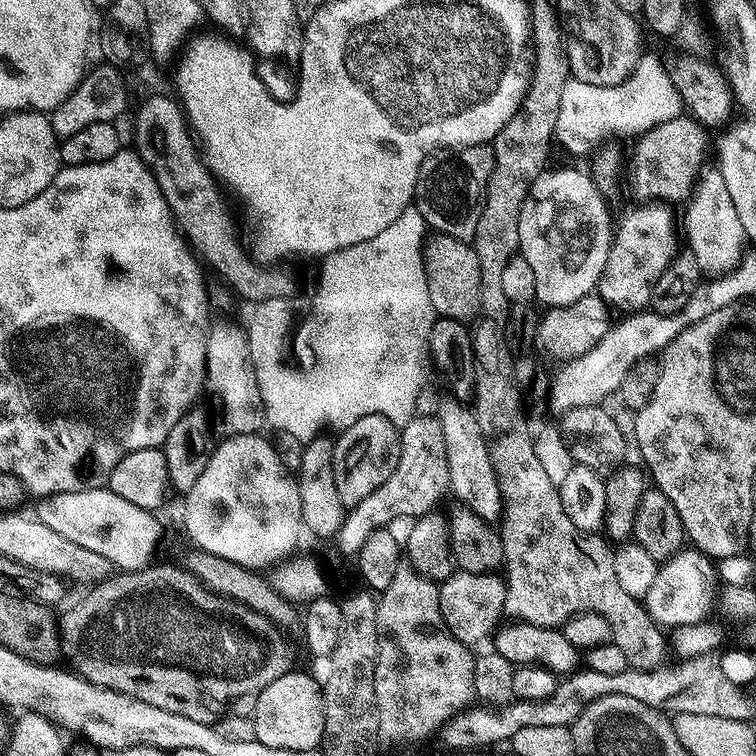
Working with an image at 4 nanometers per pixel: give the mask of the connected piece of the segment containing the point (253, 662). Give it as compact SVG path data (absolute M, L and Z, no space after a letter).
M156 562L138 572L121 571L119 574L109 575L107 580L101 580L89 588L92 589L65 616L59 617L60 648L66 660L68 656L69 662L72 663L69 664L71 671L75 672L77 676L81 676L82 679L89 680L91 684L97 684L99 688L109 688L115 692L138 698L142 702L150 702L150 706L170 710L170 714L182 714L193 722L214 726L227 716L252 716L256 711L258 694L262 694L262 690L266 690L266 686L270 686L270 682L293 671L292 648L288 645L287 638L276 629L279 628L277 621L263 616L261 612L256 612L249 604L241 604L239 600L212 591L199 577L188 571L187 567L180 565L179 568L176 564Z

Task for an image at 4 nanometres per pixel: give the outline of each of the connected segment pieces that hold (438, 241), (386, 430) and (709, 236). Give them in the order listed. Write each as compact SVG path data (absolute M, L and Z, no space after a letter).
M432 234L424 241L424 269L432 311L437 317L461 322L475 321L480 311L482 274L478 254L467 240Z
M366 414L366 418L358 418L354 426L345 428L335 437L332 453L338 498L342 498L345 510L351 510L394 474L394 466L398 466L400 457L400 428L382 414Z
M719 170L706 172L699 177L700 185L697 186L696 193L688 204L684 228L688 231L689 246L687 247L697 259L701 273L712 278L721 278L740 267L746 255L744 244L747 245L749 239L746 230L742 228L742 218L738 218L734 198L730 198L730 190L726 190L726 182L722 174Z

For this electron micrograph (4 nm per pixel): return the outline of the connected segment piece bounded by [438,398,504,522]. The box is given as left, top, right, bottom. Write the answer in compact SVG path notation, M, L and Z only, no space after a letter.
M451 398L438 411L438 419L442 426L442 438L446 442L446 462L448 463L448 487L451 495L457 496L463 507L474 510L478 518L489 522L499 521L504 510L504 499L500 497L498 478L494 474L494 466L490 462L490 454L486 450L486 442L482 438L482 430L478 430L475 411L468 408L467 403Z

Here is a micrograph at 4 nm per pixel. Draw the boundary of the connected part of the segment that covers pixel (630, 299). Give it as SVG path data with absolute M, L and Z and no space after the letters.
M644 202L639 206L621 224L619 221L598 285L599 299L622 308L626 314L647 309L653 303L656 283L678 252L672 212L668 209L671 207L660 202Z

